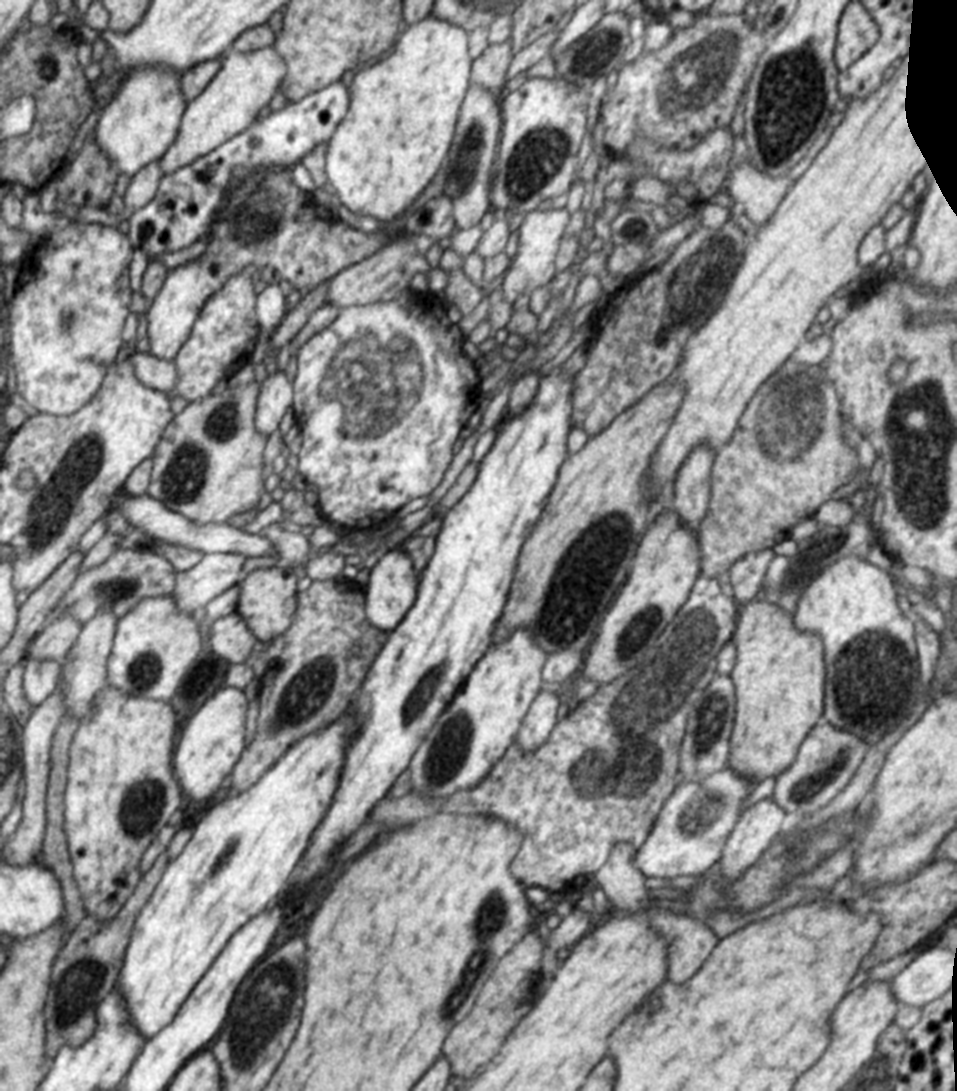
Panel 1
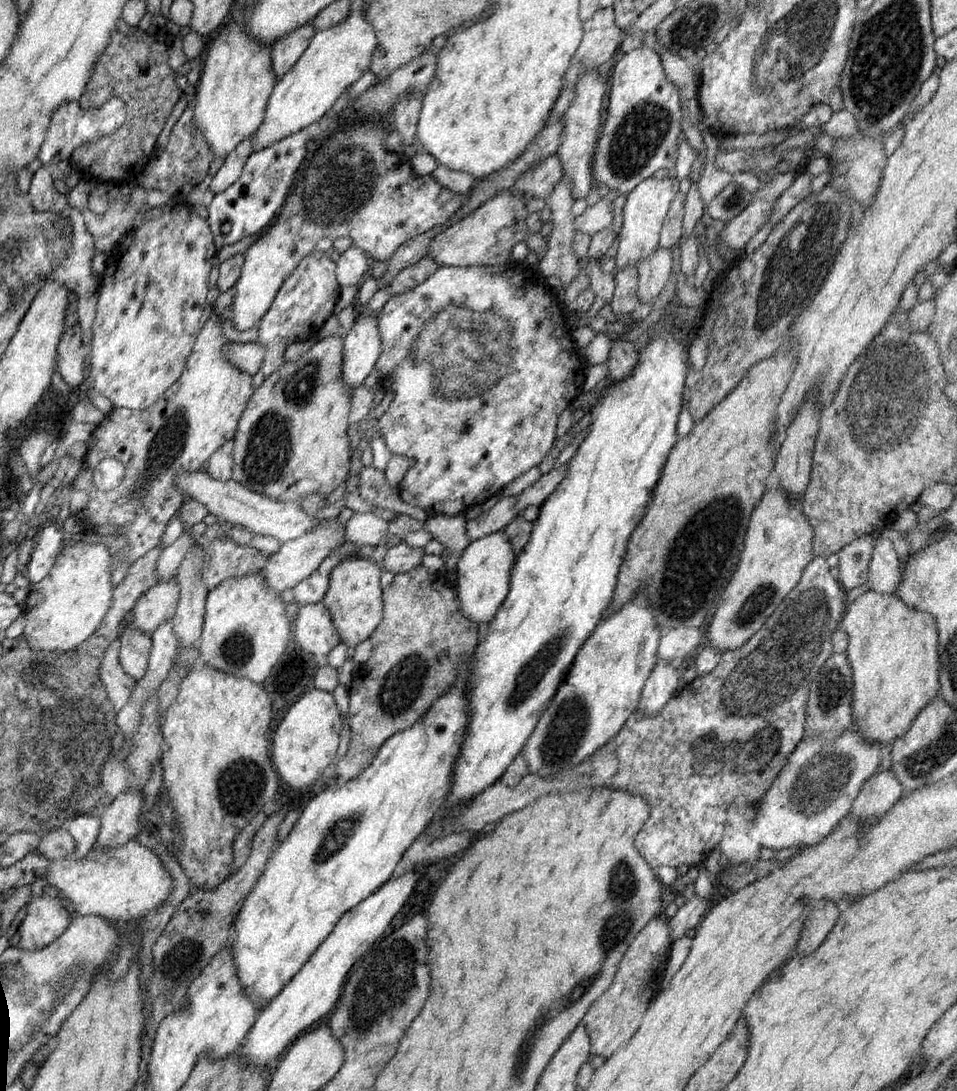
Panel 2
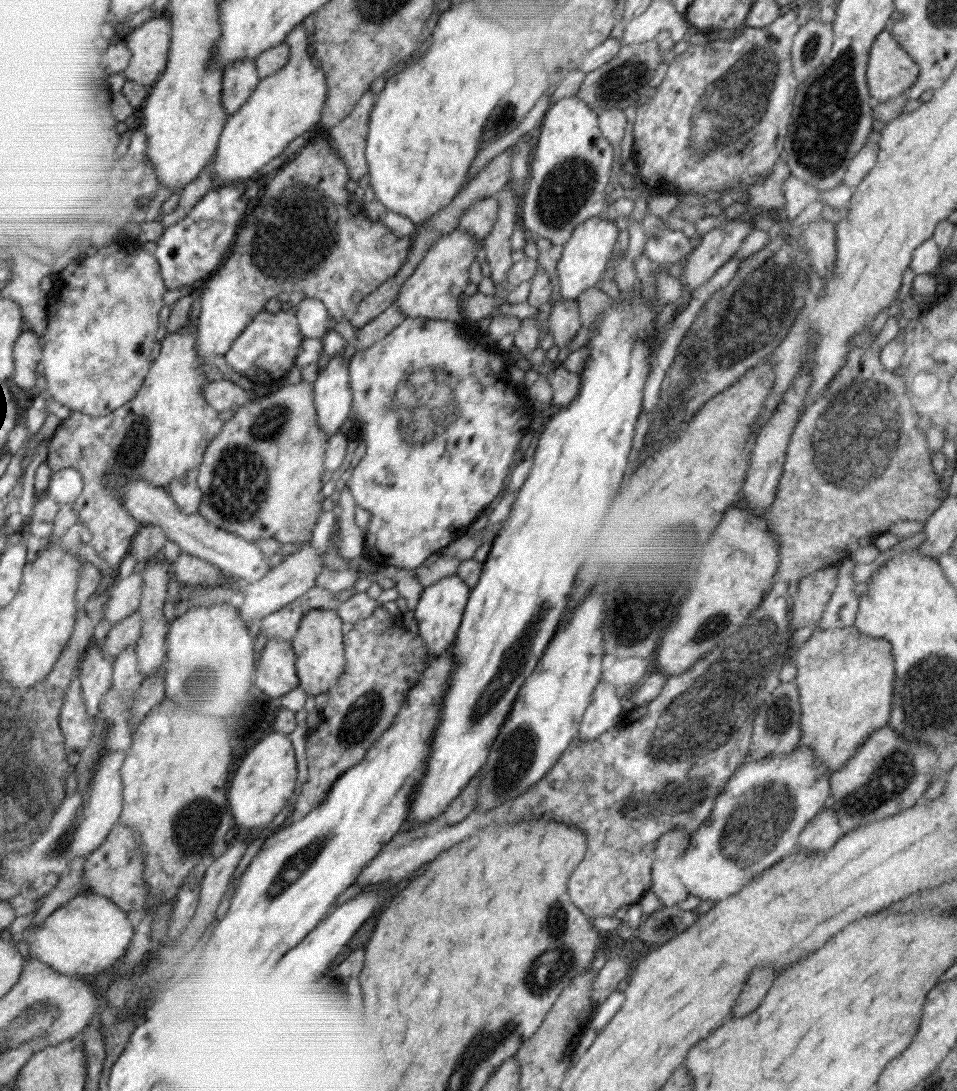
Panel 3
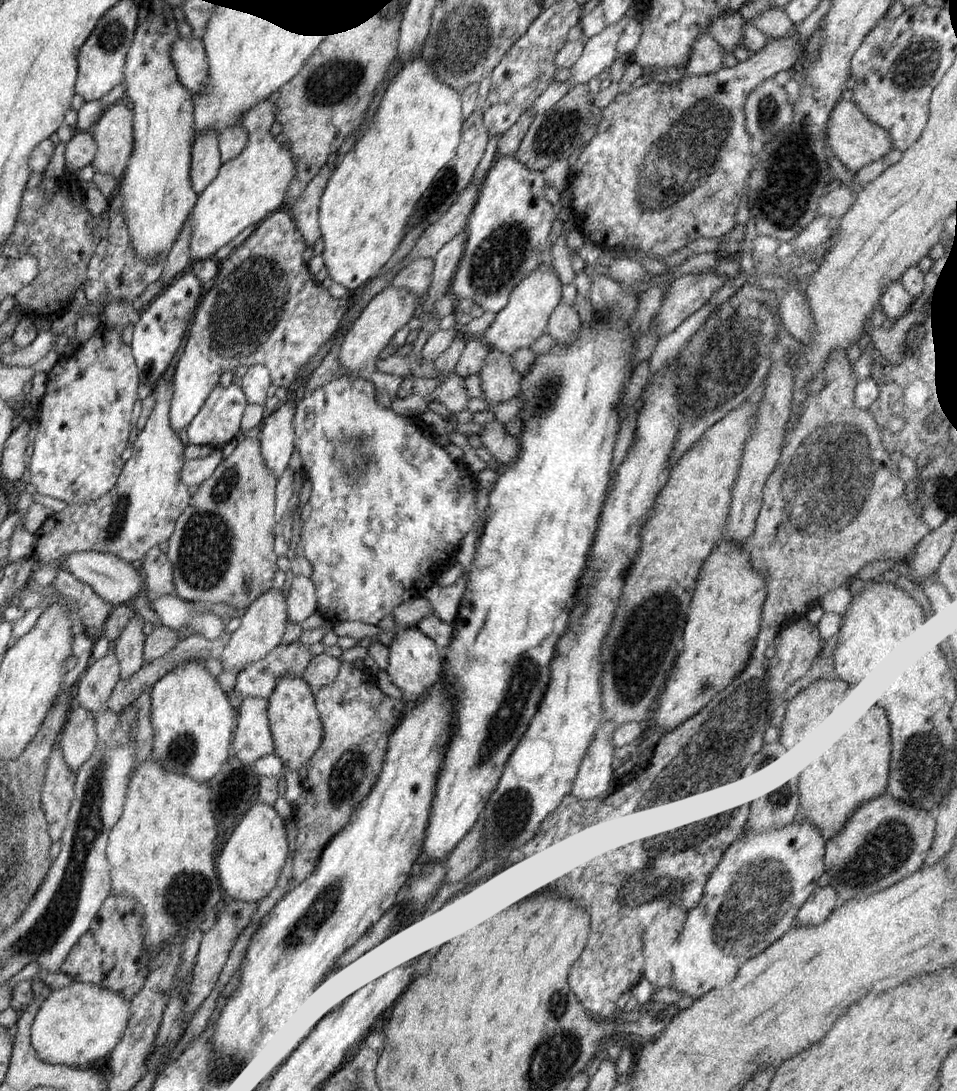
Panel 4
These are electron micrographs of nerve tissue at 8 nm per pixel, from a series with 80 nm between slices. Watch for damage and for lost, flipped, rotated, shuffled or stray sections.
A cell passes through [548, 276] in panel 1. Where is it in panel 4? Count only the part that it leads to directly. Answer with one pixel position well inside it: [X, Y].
[525, 319]

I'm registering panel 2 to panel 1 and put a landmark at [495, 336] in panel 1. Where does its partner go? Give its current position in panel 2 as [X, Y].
[601, 314]

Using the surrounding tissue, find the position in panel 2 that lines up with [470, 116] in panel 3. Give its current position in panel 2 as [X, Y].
[539, 71]

